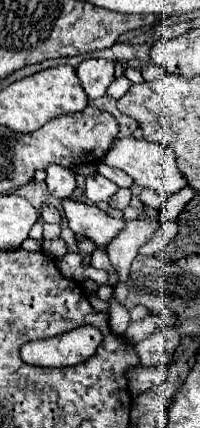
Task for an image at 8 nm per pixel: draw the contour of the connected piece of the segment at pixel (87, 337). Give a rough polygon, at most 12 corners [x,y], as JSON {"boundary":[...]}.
{"boundary":[[95,326],[21,346],[31,366],[65,368],[93,356],[103,336]]}

